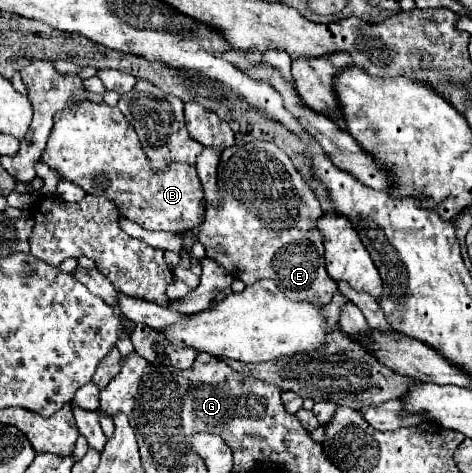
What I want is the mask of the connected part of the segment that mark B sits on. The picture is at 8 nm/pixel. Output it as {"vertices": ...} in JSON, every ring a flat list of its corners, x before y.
{"vertices":[[85,100,71,110,57,112,41,162,55,168,61,180,77,184,87,194,107,196,123,212,121,216,145,230,185,234,205,220,203,190,195,166,171,164,167,172,151,172,135,130,117,106]]}

